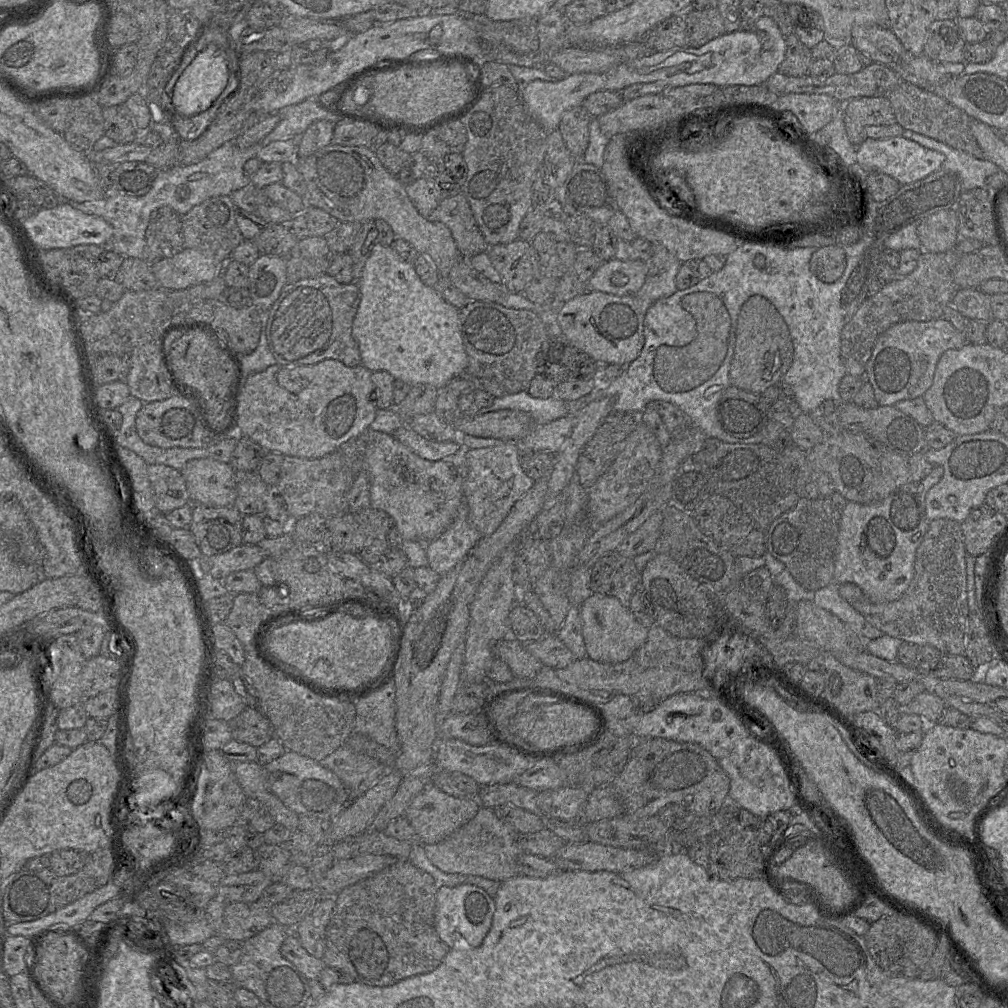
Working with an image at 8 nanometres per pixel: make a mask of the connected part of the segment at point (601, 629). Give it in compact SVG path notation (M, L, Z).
M592 594L580 606L582 634L587 657L602 663L618 663L629 659L646 641L649 628L633 616L629 608L615 597Z

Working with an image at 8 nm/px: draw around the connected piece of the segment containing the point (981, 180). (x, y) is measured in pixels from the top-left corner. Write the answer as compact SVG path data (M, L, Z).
M904 130L902 136L919 143L925 148L942 153L945 160L940 169L951 170L959 175L962 192L986 187L986 179L1000 170L987 159L977 159L965 151L952 148L911 130Z

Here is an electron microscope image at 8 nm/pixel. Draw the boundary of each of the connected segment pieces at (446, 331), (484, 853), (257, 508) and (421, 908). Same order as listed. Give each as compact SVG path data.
M376 244L372 248L358 281L360 303L353 320L352 336L359 348L361 365L370 372L386 371L395 380L410 386L431 385L443 390L458 374L466 371L468 356L464 347L460 309L446 302L434 287L426 286L413 264L404 261L393 246Z
M480 807L477 814L443 841L425 844L430 862L445 873L477 875L503 882L519 875L518 857L522 854L516 842L519 833L499 819L493 808Z
M236 471L236 500L234 507L241 515L264 515L265 493L268 485L257 471Z
M410 861L396 863L343 889L334 897L335 910L326 928L322 958L326 967L350 975L354 982L375 987L391 986L403 979L434 971L450 951L436 931L436 893L433 877Z

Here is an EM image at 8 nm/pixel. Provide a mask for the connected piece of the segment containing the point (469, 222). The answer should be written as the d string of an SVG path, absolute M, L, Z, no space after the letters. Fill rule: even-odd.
M462 192L442 198L427 217L428 220L445 224L463 259L487 252L489 245L479 230L468 201Z

